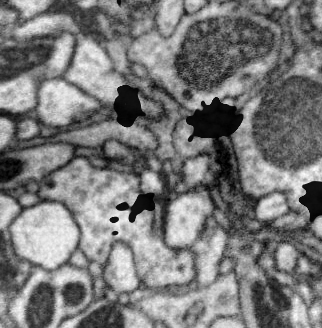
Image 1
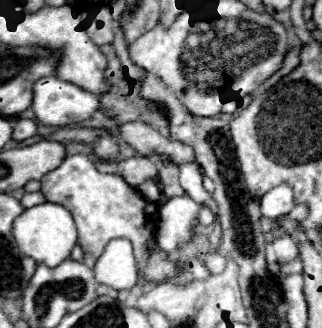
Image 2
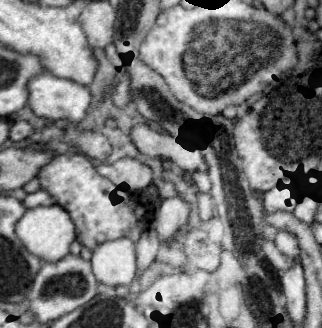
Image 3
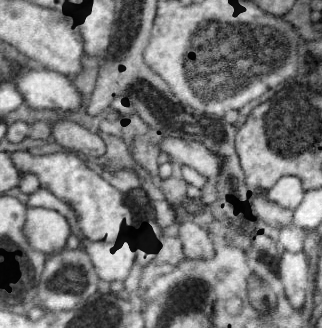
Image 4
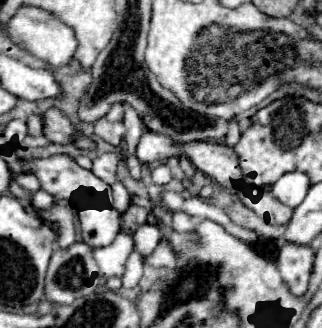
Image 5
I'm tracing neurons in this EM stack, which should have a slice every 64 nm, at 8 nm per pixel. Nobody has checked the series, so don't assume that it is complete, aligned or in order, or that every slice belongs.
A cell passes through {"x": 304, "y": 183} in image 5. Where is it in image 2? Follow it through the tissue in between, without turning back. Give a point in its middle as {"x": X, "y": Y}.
{"x": 279, "y": 202}

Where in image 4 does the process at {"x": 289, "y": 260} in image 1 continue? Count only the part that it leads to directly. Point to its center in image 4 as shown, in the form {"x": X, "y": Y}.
{"x": 291, "y": 239}

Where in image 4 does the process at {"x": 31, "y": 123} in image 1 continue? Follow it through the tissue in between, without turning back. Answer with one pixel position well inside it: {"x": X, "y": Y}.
{"x": 18, "y": 131}

